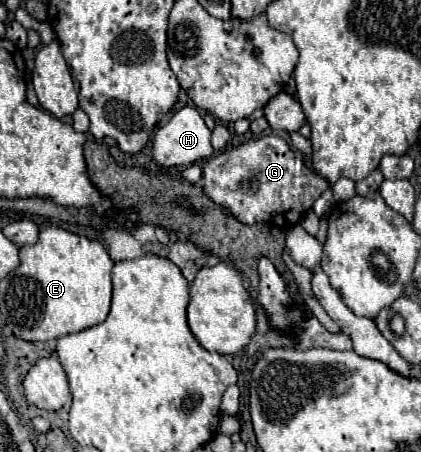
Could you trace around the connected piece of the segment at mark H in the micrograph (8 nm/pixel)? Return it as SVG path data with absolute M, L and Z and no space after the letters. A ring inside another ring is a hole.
M195 106L181 108L165 126L161 126L153 136L153 158L161 166L187 166L205 160L213 154L211 130L205 126L201 114Z

